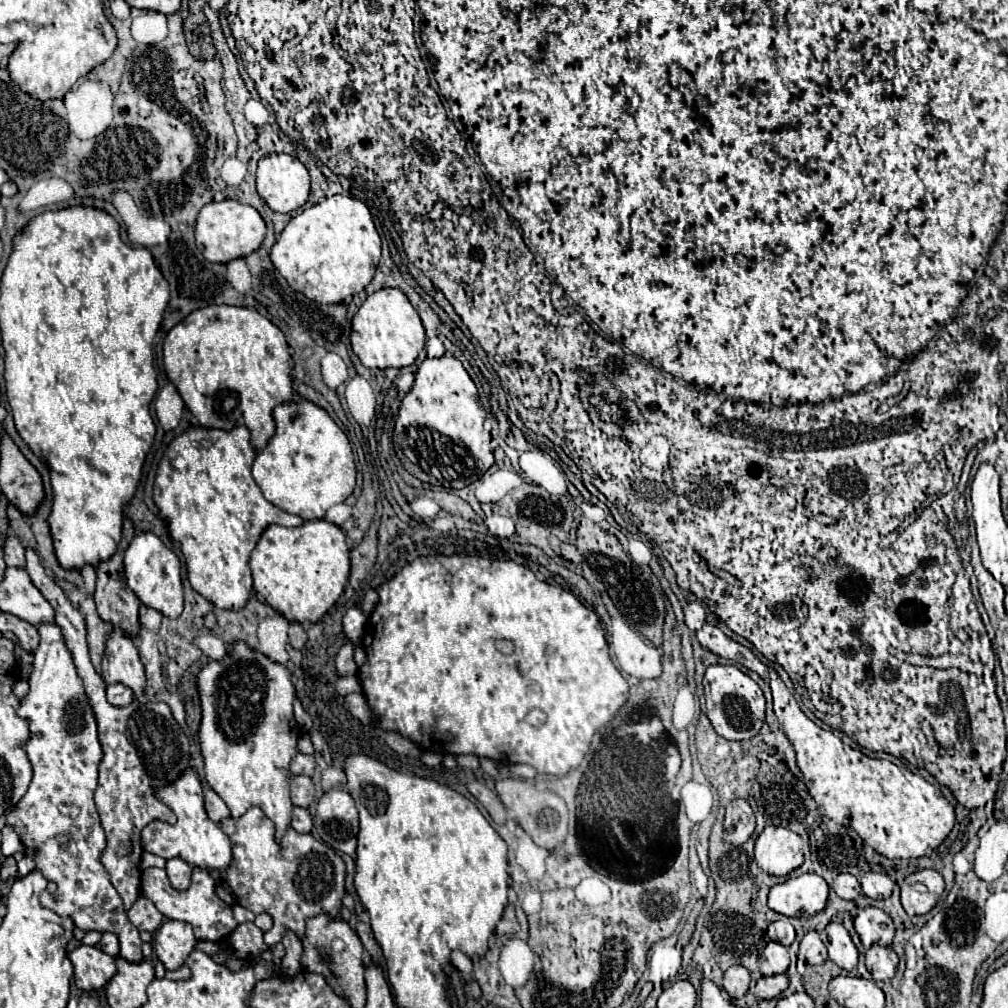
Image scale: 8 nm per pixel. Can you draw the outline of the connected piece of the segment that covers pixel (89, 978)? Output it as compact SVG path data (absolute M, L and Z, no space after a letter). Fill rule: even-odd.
M81 945L69 953L75 967L75 985L83 991L103 989L115 975L115 959L97 947Z

